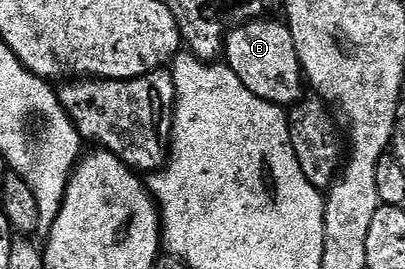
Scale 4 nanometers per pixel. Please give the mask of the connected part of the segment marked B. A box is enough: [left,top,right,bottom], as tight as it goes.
[224,21,304,107]

